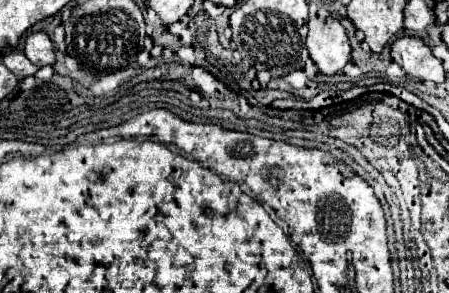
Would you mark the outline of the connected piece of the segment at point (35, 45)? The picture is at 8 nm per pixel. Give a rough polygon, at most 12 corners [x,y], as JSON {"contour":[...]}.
{"contour":[[44,32],[26,38],[24,54],[36,66],[54,64],[54,44]]}

